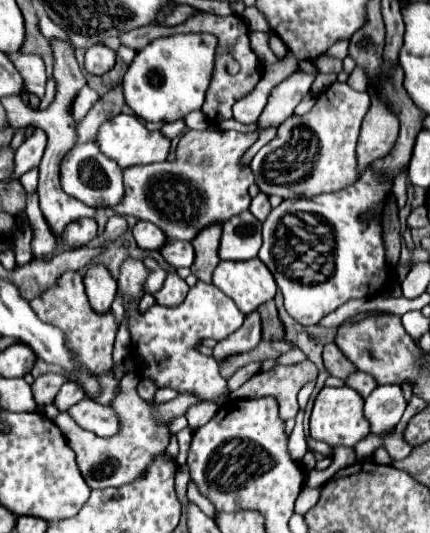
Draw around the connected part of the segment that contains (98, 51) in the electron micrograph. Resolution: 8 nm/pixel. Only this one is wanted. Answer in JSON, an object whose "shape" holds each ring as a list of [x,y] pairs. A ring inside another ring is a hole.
{"shape":[[[95,44],[93,48],[87,50],[85,54],[85,68],[91,74],[105,74],[113,68],[115,64],[115,50],[103,46],[103,44]]]}

